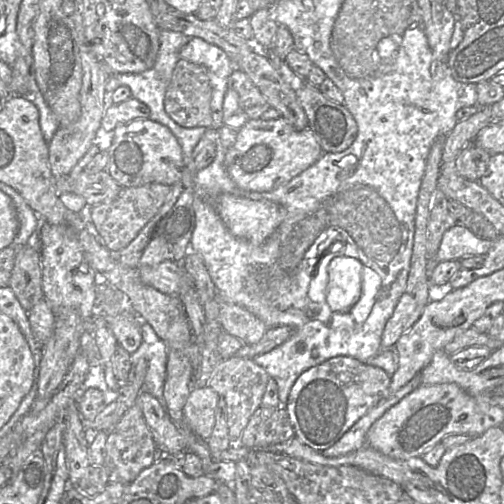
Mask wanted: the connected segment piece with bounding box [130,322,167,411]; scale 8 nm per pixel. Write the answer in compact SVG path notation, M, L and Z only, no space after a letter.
M147 322L141 325L142 342L138 349L130 355L131 368L134 369L139 359L147 362L144 377L144 389L157 398L166 409L163 388L166 377L167 344L160 339L152 326Z

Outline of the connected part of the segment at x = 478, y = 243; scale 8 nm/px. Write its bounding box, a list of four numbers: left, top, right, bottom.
[437,223,493,262]

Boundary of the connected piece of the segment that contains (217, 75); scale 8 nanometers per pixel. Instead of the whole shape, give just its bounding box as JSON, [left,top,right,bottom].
[179,37,235,129]

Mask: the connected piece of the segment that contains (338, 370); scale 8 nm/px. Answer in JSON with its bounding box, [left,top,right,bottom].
[284,356,391,452]

